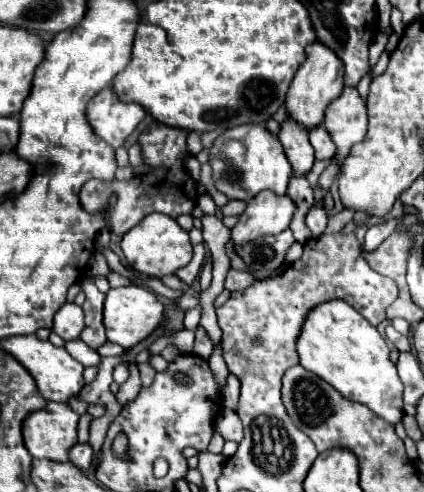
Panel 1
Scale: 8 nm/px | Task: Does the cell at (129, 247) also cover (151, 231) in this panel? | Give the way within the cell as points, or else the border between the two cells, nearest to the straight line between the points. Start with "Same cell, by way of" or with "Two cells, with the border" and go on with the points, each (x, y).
Same cell, by way of (140, 240)

